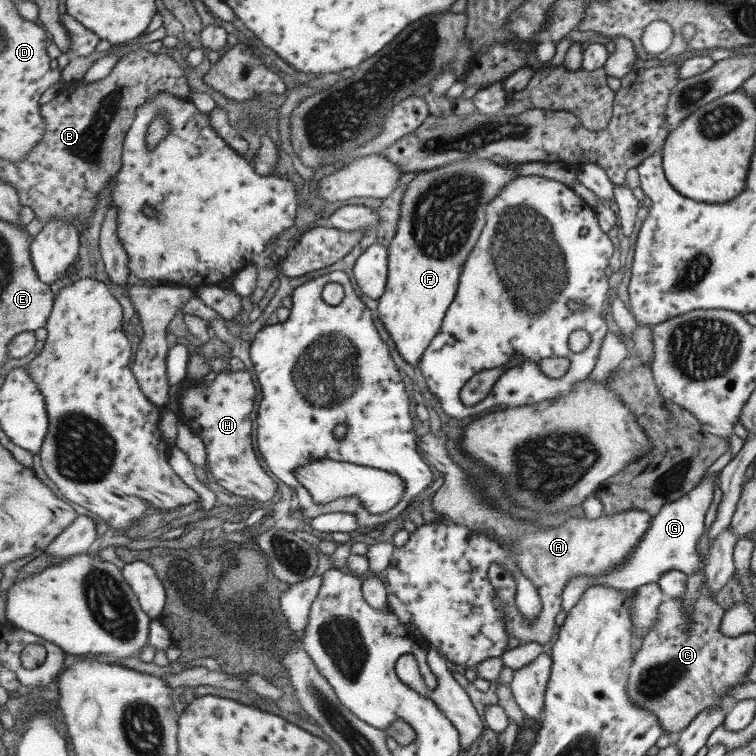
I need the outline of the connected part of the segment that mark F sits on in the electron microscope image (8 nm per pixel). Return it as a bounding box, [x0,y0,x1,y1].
[378,159,521,366]

